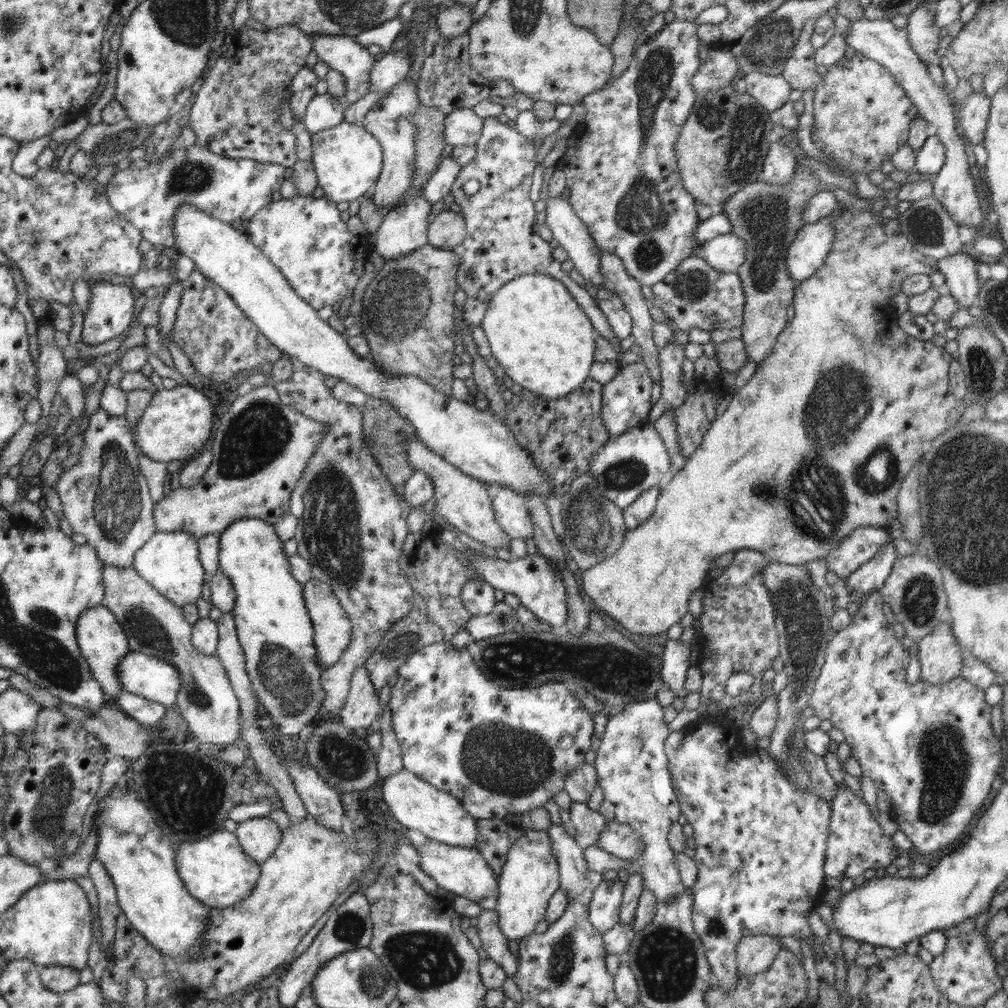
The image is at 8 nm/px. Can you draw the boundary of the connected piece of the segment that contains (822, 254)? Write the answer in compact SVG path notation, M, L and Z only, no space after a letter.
M828 218L804 225L789 246L786 264L797 286L824 264L830 252L835 228Z

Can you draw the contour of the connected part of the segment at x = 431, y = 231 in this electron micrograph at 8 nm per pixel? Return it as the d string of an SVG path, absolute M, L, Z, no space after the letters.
M445 209L434 218L427 230L427 243L439 249L453 250L466 238L465 221L456 212Z

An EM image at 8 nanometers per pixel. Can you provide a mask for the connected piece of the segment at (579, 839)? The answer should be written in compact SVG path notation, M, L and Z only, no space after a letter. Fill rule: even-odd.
M574 801L570 804L567 819L576 832L574 838L582 850L597 844L607 824L602 813L590 809L587 803Z

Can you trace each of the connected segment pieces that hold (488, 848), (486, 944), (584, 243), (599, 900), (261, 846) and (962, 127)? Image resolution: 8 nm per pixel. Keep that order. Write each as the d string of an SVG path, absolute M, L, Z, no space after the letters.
M499 818L476 819L476 827L478 838L475 848L499 877L508 850L524 834L524 829Z
M482 909L477 916L477 933L482 941L481 948L488 952L490 959L497 962L504 970L507 976L515 980L518 961L508 949L508 940L498 924L497 913L494 910Z
M560 197L549 198L545 212L545 225L552 230L553 238L558 240L559 246L566 250L574 268L594 288L606 289L600 270L600 249L568 202Z
M619 879L602 880L595 888L589 904L589 921L601 933L608 932L619 923L619 912L624 892Z
M270 816L253 818L240 822L235 835L245 854L258 863L263 863L272 856L280 844L282 832L280 823L272 820Z
M972 90L970 96L961 104L958 124L959 131L970 145L980 145L985 138L988 127L988 117L991 108L991 99L986 93Z

